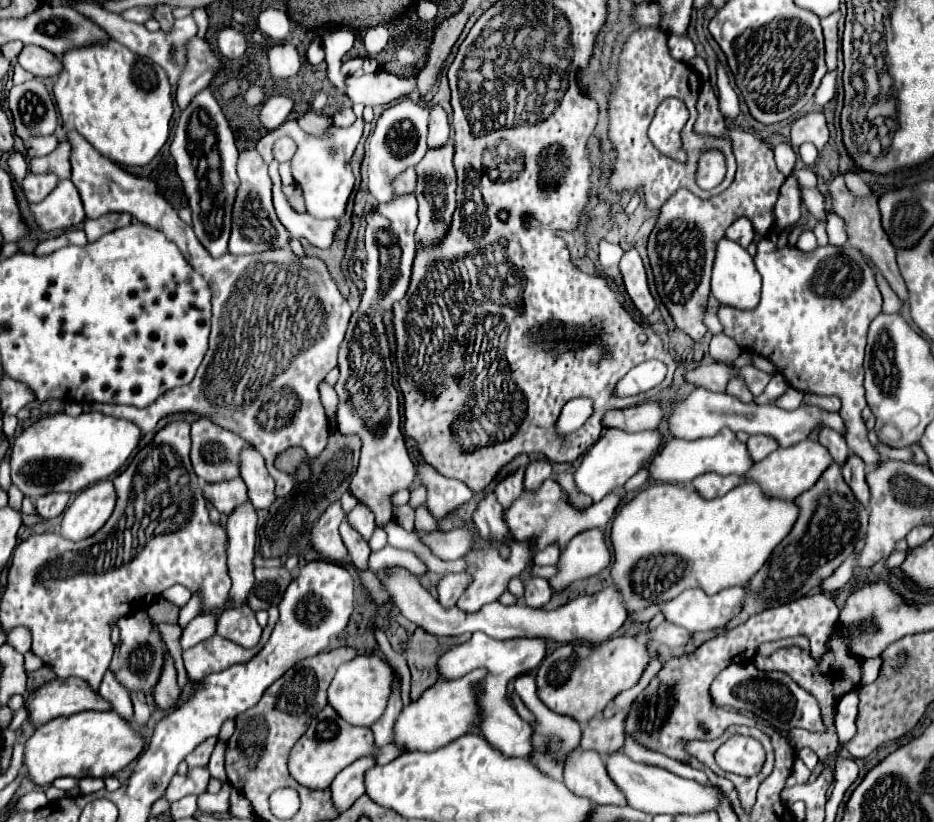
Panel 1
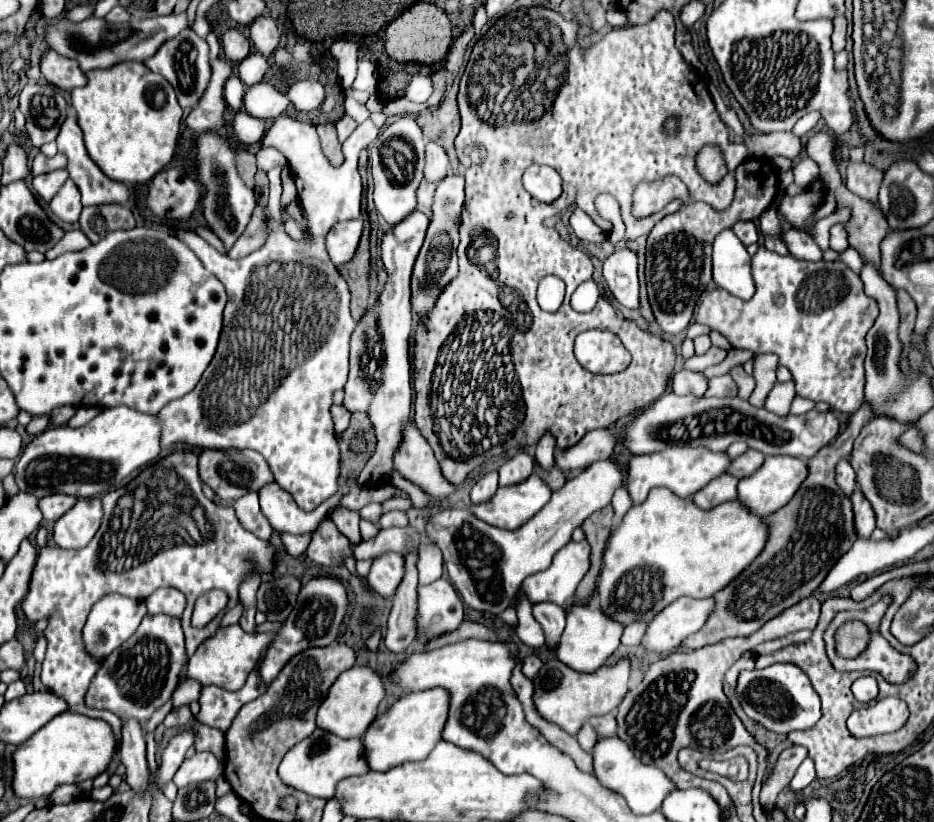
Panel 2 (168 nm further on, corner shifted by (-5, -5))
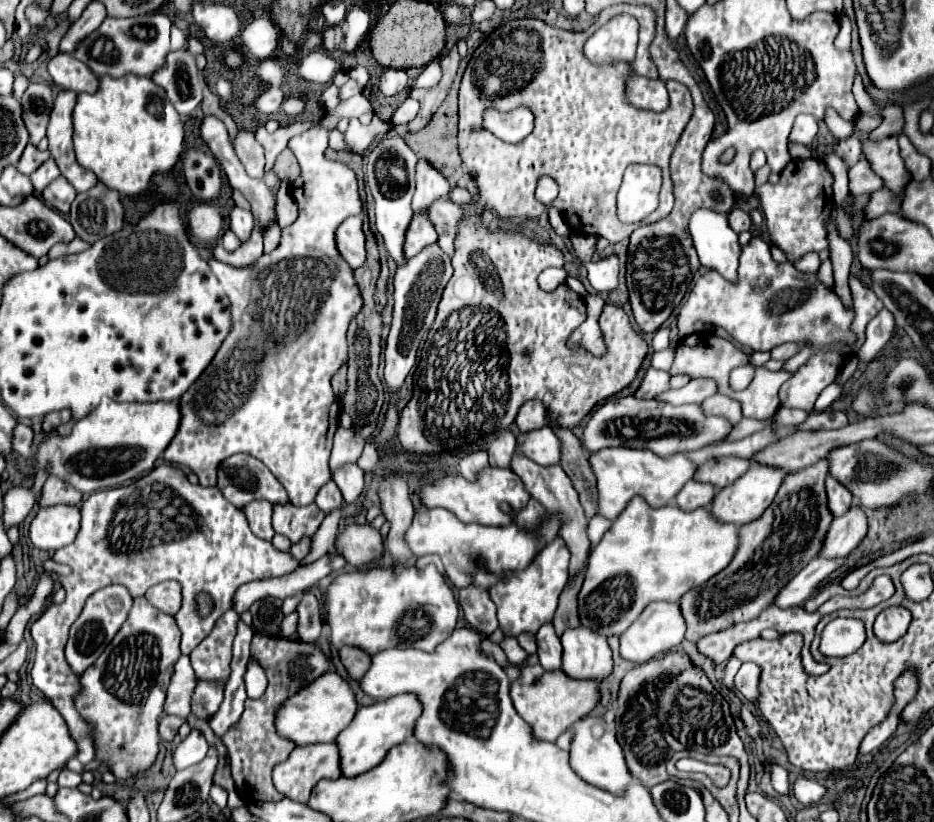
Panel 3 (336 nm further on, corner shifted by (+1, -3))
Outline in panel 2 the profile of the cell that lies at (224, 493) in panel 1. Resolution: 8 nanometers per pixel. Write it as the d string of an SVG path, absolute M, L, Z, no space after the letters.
M246 493L244 497L240 497L238 501L234 501L234 509L236 509L236 515L242 523L244 529L252 531L256 537L268 541L274 533L272 525L268 523L268 519L264 517L264 513L260 511L260 505L258 505L258 493Z

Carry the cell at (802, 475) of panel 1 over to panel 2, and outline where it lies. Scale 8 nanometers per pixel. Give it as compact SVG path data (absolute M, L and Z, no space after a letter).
M766 457L764 465L754 475L738 481L738 501L752 515L764 519L768 515L772 515L774 511L778 511L780 507L784 507L792 499L796 489L806 479L806 475L808 475L806 463L798 457Z

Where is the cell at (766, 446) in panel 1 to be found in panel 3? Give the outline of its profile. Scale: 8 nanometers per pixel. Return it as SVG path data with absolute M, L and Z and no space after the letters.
M718 457L712 459L696 471L694 479L704 481L704 483L714 483L718 489L734 483L738 477L742 477L750 467L748 459L742 457Z

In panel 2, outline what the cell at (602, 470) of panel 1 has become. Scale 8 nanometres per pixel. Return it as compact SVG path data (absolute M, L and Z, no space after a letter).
M612 459L596 461L578 477L568 479L562 489L552 493L552 499L542 511L514 531L492 527L466 509L442 509L428 519L426 535L440 547L452 585L464 603L476 611L500 615L512 603L520 581L548 569L558 549L572 539L574 529L578 529L594 511L610 503L614 491L622 487L624 477L626 471Z

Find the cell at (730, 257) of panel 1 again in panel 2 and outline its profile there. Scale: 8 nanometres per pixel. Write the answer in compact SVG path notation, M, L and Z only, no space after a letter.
M732 229L720 231L712 243L712 275L716 285L744 301L750 299L754 295L750 255L753 256L758 248L755 243L748 246L746 251L746 247L732 233Z

